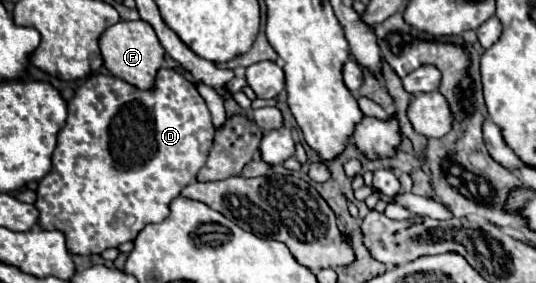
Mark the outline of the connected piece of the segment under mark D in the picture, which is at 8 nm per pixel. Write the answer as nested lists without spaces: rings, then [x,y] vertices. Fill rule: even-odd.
[[[162,67],[158,71],[152,97],[156,101],[154,109],[150,93],[142,93],[118,77],[96,73],[76,89],[72,101],[68,103],[68,119],[58,133],[58,145],[52,155],[54,161],[58,159],[58,169],[52,167],[50,173],[38,183],[34,207],[40,213],[38,227],[46,231],[60,229],[66,237],[70,255],[102,253],[104,249],[132,241],[144,225],[164,221],[170,213],[170,201],[178,197],[182,187],[192,183],[198,171],[204,167],[206,155],[212,147],[214,125],[210,111],[196,87],[174,69]],[[130,215],[136,221],[126,227],[126,217]]]

